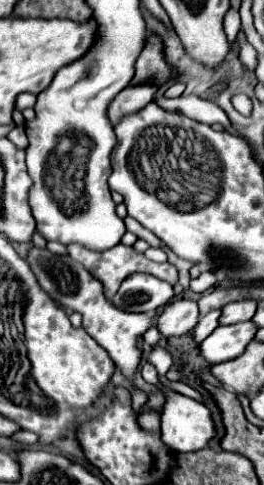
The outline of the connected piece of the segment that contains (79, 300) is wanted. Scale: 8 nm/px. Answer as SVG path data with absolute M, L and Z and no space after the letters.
M31 247L27 253L27 263L39 283L39 287L61 307L79 311L83 315L83 327L85 331L109 353L113 363L123 371L123 375L131 377L137 371L139 359L141 359L141 343L143 333L153 325L153 315L149 313L127 313L117 307L103 295L101 283L81 267L81 263L73 261L69 255L55 255L49 249Z

